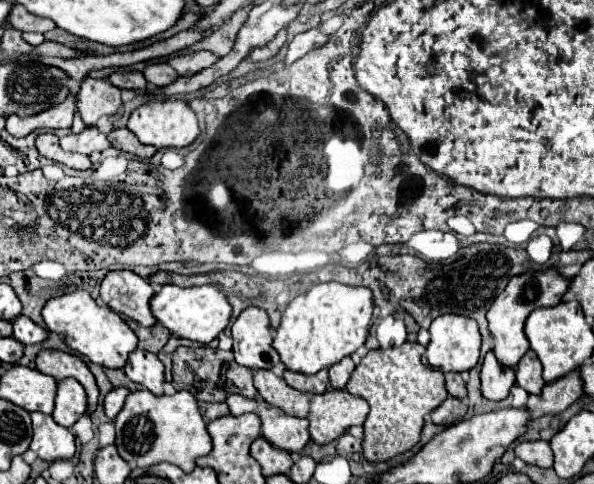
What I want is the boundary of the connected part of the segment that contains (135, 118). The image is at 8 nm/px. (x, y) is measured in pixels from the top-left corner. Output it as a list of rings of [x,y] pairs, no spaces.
[[[181,100],[145,102],[131,114],[127,128],[139,138],[141,144],[149,144],[155,148],[185,148],[185,146],[191,146],[201,134],[195,112]]]

